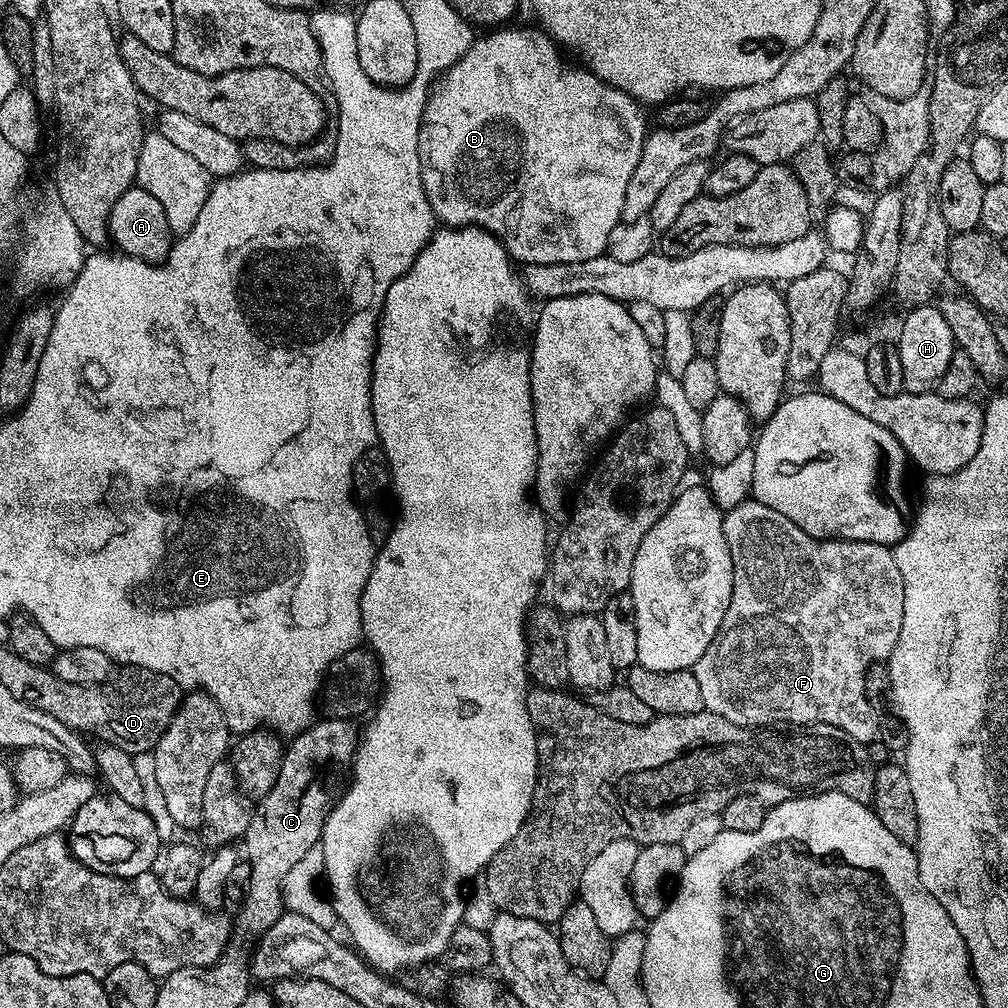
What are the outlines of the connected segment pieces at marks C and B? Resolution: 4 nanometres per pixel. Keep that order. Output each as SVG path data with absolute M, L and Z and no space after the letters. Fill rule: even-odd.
M323 718L324 720L317 719L311 724L305 732L300 732L299 735L291 737L287 741L286 747L283 749L280 758L280 769L278 770L278 778L274 782L274 786L269 790L265 796L259 797L255 801L254 807L251 809L252 817L248 823L248 829L244 831L242 837L242 848L246 853L246 862L250 866L250 878L248 883L242 892L242 905L244 909L240 912L240 928L248 936L256 936L259 934L266 934L269 929L274 926L274 922L278 922L278 918L284 915L286 911L286 901L284 899L284 883L286 882L286 874L290 874L290 870L294 870L294 865L298 862L302 862L302 858L306 858L306 854L311 848L317 847L320 842L320 835L324 829L324 819L328 816L328 810L330 807L330 799L328 800L328 784L324 779L327 776L332 776L335 772L340 772L349 767L352 762L353 756L356 754L356 746L358 743L358 728L355 728L355 723L352 720L337 720L335 718Z
M504 26L499 30L489 31L492 33L490 33L489 36L482 37L481 40L480 37L473 39L470 50L454 67L447 69L447 71L439 77L438 83L433 87L429 95L428 105L424 108L424 121L420 127L420 161L422 162L421 182L426 190L426 198L432 207L432 215L441 225L449 228L484 228L488 232L494 233L500 240L500 243L504 245L504 248L508 252L508 255L512 257L513 261L519 262L524 266L529 264L569 264L570 262L586 262L590 258L598 258L607 253L608 243L610 242L610 230L614 230L614 226L621 221L622 202L626 202L626 188L630 186L630 178L633 177L634 170L638 167L638 160L642 158L644 139L650 131L648 120L644 117L645 109L639 100L628 96L622 90L610 86L606 82L602 82L602 78L598 78L593 72L589 72L587 67L579 66L580 68L575 68L574 65L567 64L567 62L560 57L561 49L558 47L556 41L539 27L536 27L537 29L512 27L513 26Z

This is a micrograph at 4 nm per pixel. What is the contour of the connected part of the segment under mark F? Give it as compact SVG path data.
M749 498L743 500L738 506L727 509L723 513L724 533L726 534L726 546L730 546L730 558L732 559L732 569L734 570L734 590L730 594L730 606L726 606L726 618L722 618L722 626L718 626L718 634L714 634L714 638L710 642L710 646L706 650L706 654L702 654L702 658L698 658L695 666L695 674L698 678L698 686L702 689L702 702L705 709L714 714L718 714L722 718L726 718L730 722L734 722L743 728L767 728L769 726L807 726L809 724L823 724L825 729L835 730L845 736L854 738L862 745L870 743L878 736L880 732L881 717L877 716L876 711L870 706L870 702L866 698L866 674L868 667L872 664L887 662L891 656L894 646L898 646L898 634L902 634L902 610L904 609L904 587L902 586L902 573L898 571L898 562L894 558L892 548L887 544L875 544L874 542L862 542L861 540L838 540L835 538L820 539L810 534L806 534L806 530L802 530L798 526L794 526L794 522L790 522L790 518L782 518L782 514L778 514L778 510L770 510L770 506L766 506L760 500Z

